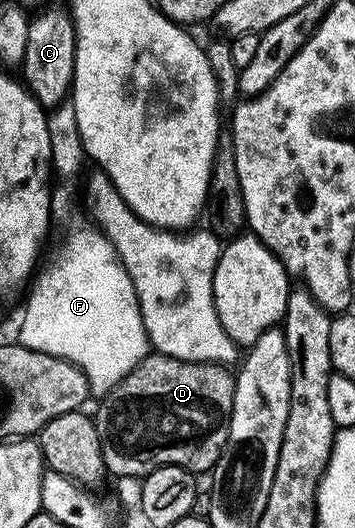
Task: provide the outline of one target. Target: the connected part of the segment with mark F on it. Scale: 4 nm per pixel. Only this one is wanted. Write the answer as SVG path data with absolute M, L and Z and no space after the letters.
M87 225L70 227L52 258L52 266L39 271L40 279L38 274L36 287L28 298L24 319L20 322L18 342L31 350L72 362L86 376L89 391L93 395L103 396L110 393L148 355L150 343L142 320L140 301L126 268L120 263L110 239L95 225Z

